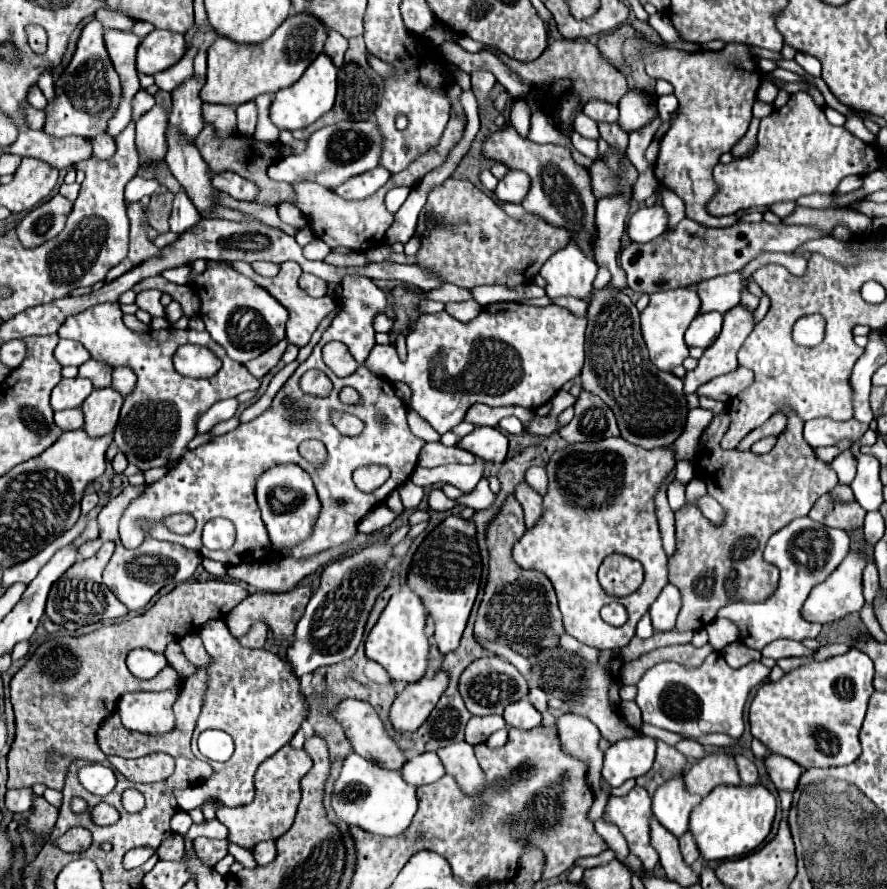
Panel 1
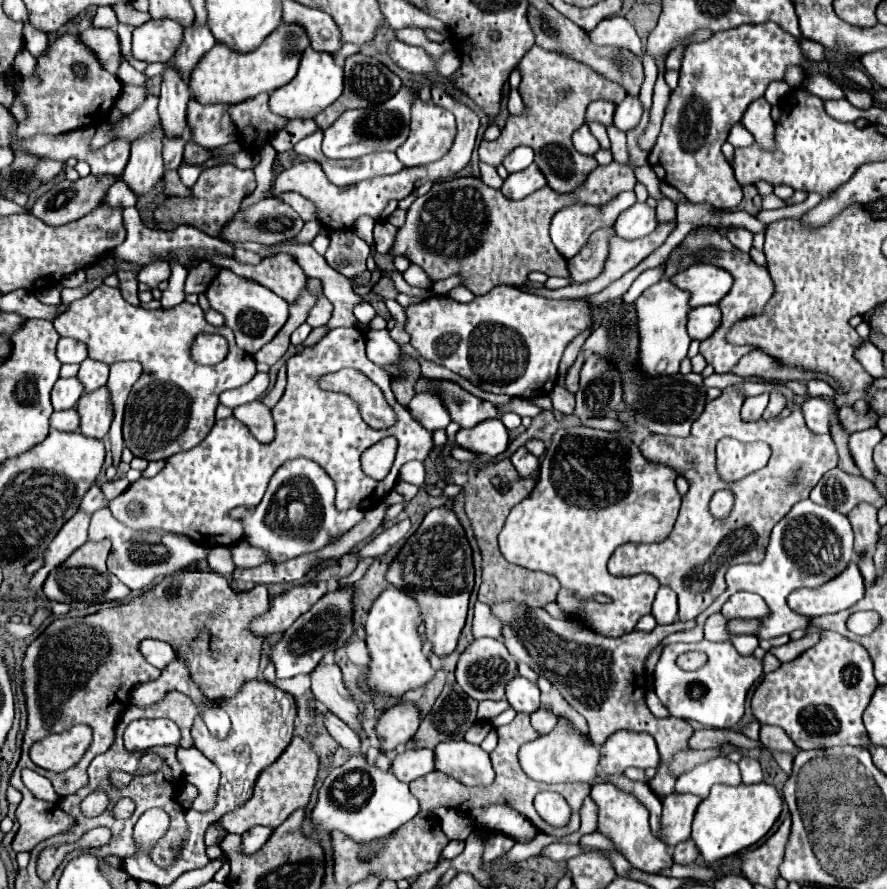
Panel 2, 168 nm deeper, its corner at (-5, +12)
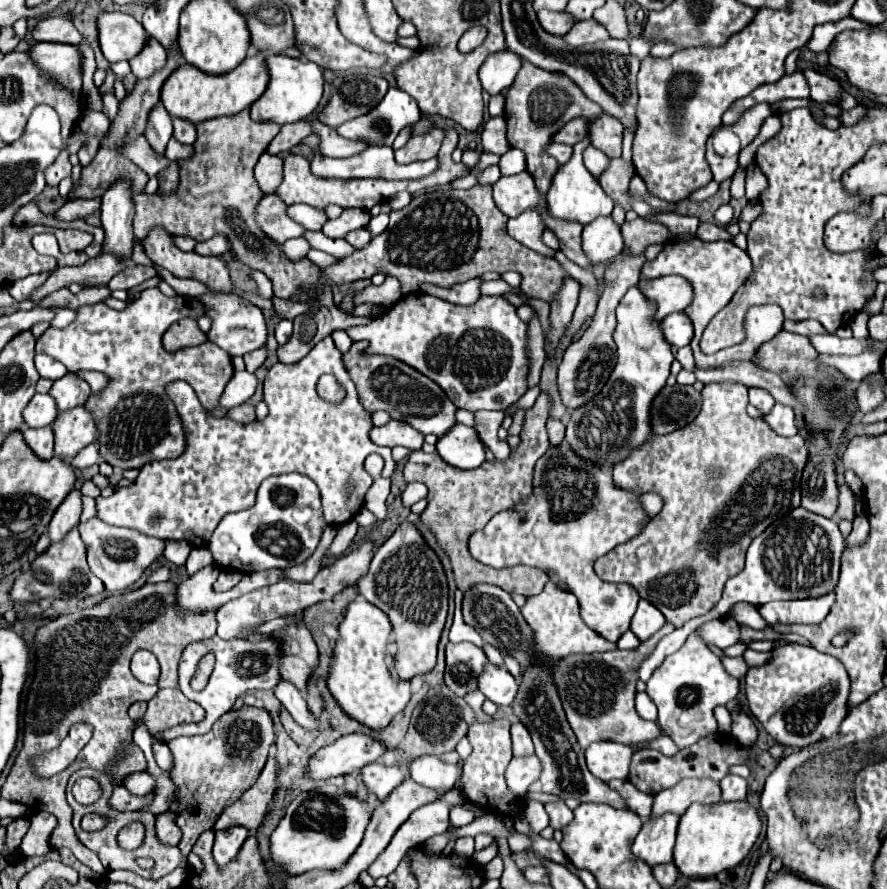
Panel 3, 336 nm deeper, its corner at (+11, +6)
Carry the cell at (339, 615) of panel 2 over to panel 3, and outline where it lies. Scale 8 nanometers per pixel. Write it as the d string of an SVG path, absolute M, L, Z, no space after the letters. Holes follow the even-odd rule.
M218 634L214 638L208 638L206 642L192 642L192 646L186 646L180 656L180 666L178 666L178 688L188 700L198 702L206 710L206 718L198 724L184 724L178 728L170 728L164 732L152 734L154 740L170 742L176 736L196 736L196 734L206 734L212 730L212 724L226 714L228 710L234 708L236 698L244 696L246 692L252 690L270 690L280 682L280 672L278 672L278 658L280 658L280 644L276 640L264 638L264 640L244 640L244 638L232 638L232 640L222 640ZM206 652L214 652L216 656L216 666L214 672L202 692L196 692L190 688L190 678L196 672L196 666L200 658Z

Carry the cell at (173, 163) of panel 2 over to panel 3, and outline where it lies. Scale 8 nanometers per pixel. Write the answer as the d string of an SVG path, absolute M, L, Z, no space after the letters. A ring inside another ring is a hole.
M158 102L156 110L152 110L152 114L148 116L148 126L144 130L144 138L158 154L164 154L164 148L166 148L166 142L170 140L170 136L172 136L172 118L166 112L166 108Z

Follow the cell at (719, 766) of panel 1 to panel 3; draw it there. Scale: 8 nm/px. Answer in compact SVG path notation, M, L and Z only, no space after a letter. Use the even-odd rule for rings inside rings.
M684 778L676 786L662 790L654 796L652 806L652 818L658 818L660 814L672 812L682 816L690 804L716 804L720 802L720 786L714 780L696 780L696 778Z

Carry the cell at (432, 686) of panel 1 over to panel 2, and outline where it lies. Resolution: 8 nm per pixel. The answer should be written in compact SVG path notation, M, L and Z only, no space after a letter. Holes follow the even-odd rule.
M398 702L390 706L378 720L376 734L382 742L382 750L390 752L398 744L406 744L420 726L420 708L412 702Z

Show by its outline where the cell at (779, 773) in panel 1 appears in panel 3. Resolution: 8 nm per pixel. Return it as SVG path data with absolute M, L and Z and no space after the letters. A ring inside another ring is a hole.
M742 710L732 712L732 736L744 746L752 746L758 738L758 730L756 730L752 718L748 714L744 714Z

